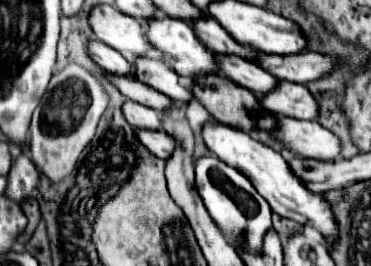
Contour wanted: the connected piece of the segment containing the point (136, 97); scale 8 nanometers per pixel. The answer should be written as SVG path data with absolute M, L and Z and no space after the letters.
M106 74L114 86L118 90L122 90L122 94L126 94L130 100L138 102L138 104L144 104L144 106L150 106L154 110L158 110L160 114L166 114L170 112L170 108L174 106L174 102L166 96L166 94L160 94L158 90L138 82L136 78L122 78L122 76L112 76L112 74Z

